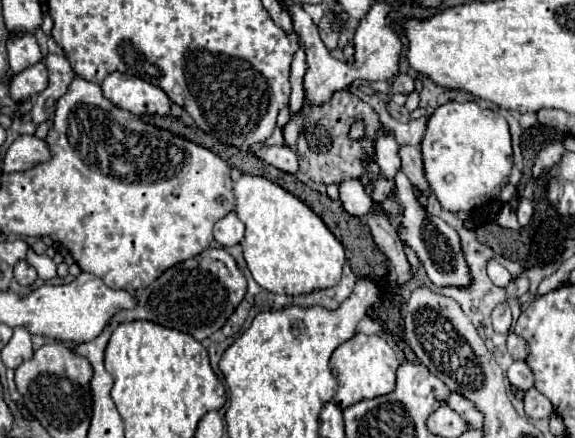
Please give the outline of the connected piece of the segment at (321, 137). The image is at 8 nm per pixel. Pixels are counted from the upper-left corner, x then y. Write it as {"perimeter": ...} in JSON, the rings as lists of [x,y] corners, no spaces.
{"perimeter":[[[349,90],[335,92],[331,100],[327,100],[323,106],[311,106],[305,102],[299,114],[293,114],[283,128],[285,144],[291,150],[295,150],[295,154],[299,156],[299,170],[307,178],[323,184],[341,184],[343,180],[361,178],[365,174],[363,156],[367,152],[369,142],[349,140],[349,126],[353,124],[353,120],[359,120],[359,118],[365,122],[369,136],[375,136],[375,132],[381,130],[373,108],[361,102]]]}

